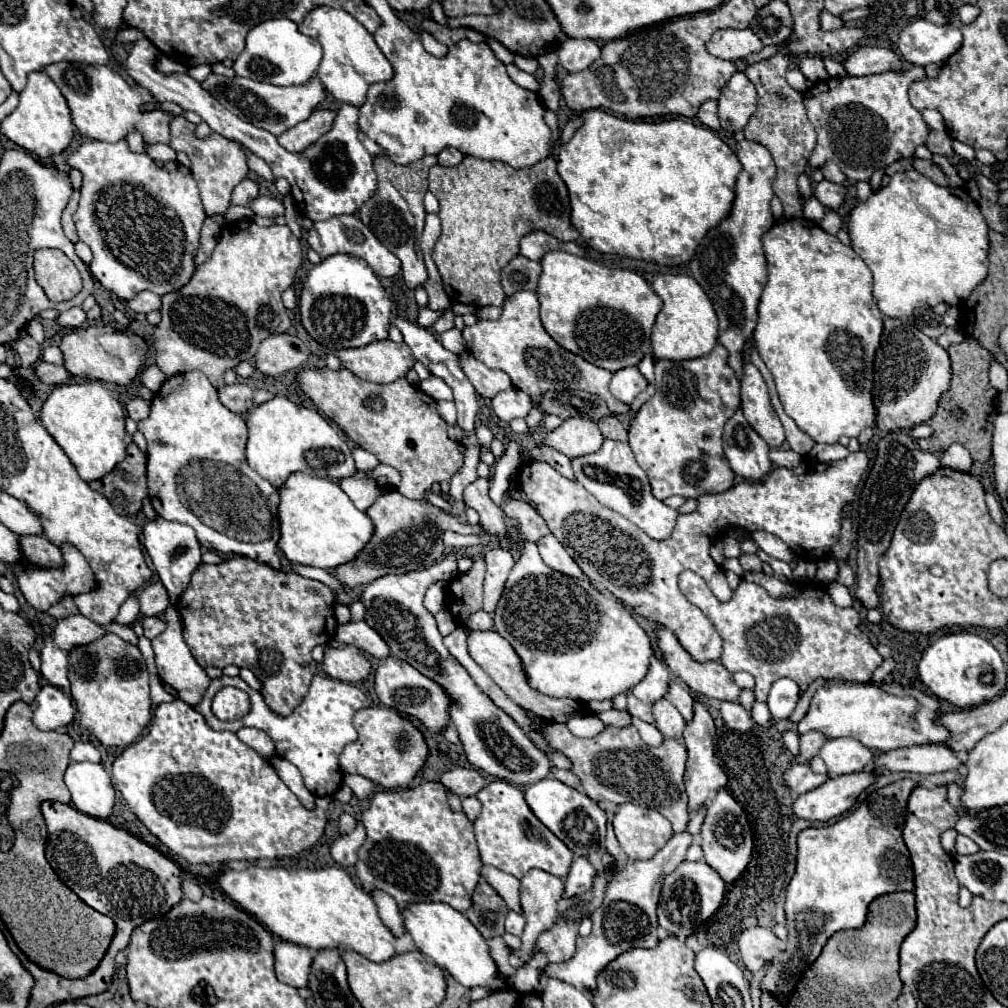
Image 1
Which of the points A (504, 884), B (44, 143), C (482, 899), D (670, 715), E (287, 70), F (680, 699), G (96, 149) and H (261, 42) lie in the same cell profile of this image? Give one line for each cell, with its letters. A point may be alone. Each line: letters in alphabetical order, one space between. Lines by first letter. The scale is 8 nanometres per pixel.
A
B
C
D
E H
F
G

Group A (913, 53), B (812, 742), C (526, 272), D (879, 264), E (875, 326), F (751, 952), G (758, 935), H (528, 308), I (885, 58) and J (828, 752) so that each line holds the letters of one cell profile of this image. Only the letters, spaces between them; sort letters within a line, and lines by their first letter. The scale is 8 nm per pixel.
A
B
C
D
E
F G
H
I
J

